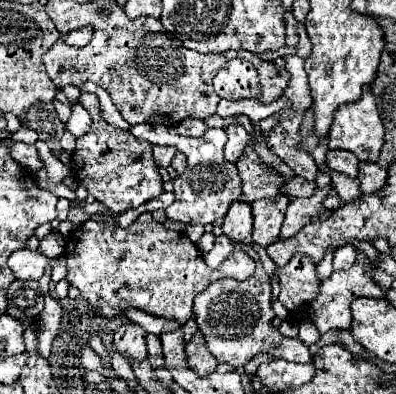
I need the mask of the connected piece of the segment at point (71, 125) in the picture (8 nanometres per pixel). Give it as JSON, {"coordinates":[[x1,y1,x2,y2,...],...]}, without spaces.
{"coordinates":[[79,102,71,108,71,116,69,116,69,122,65,124,65,128,75,138,81,138,81,136,85,136,89,132,89,128,91,128,91,116,89,116,89,112]]}

